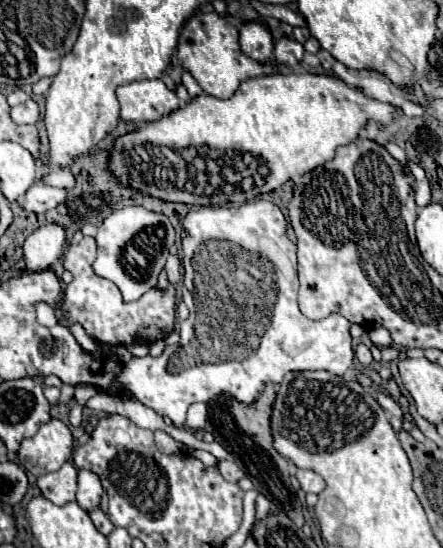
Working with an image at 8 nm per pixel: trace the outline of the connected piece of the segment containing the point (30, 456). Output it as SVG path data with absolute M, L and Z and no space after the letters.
M51 419L39 433L25 439L19 449L19 463L35 477L61 469L73 455L73 435L61 419Z

